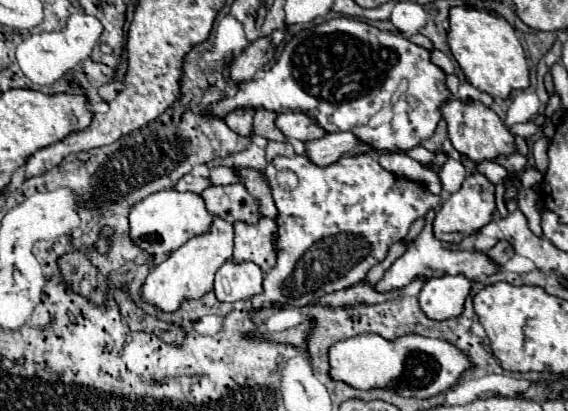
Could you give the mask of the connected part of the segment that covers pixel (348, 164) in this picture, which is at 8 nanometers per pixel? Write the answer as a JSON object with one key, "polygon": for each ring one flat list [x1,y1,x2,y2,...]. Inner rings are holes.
{"polygon":[[370,154,340,158,336,164,330,166,316,166,306,156,280,156,274,158,264,176,272,188,274,202,278,208,278,258,276,266,266,272,266,280,262,282,262,292,256,294,250,302,254,310,262,310,268,306,308,306,314,298,322,298,324,294,344,290,352,284,364,280,370,268,386,258,388,248,394,242,400,242,406,234,410,224,416,218,424,218,428,210,438,208,442,204,442,196,432,194,424,184,412,182,408,178,398,178,396,174,384,170],[282,170,292,170,298,176,298,186,294,190,284,190,278,186,276,174]]}

